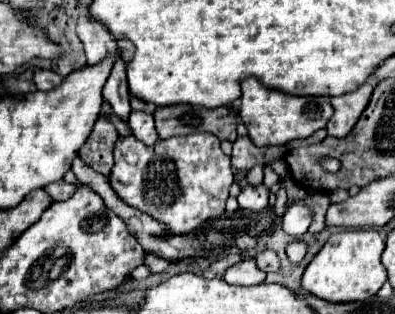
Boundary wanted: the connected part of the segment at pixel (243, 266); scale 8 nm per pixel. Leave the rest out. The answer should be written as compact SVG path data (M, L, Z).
M245 258L227 270L223 280L227 284L235 284L235 286L255 286L255 284L265 282L265 276L267 274L255 266L253 258Z

